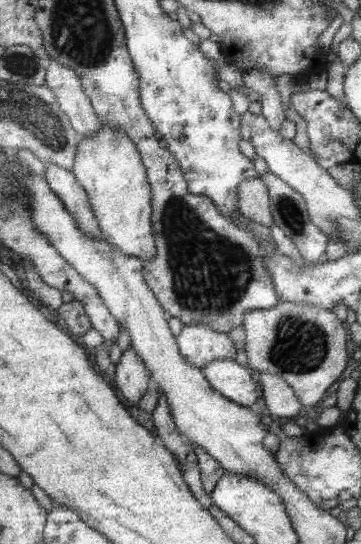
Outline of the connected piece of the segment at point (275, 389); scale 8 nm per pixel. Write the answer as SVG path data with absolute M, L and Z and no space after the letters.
M267 372L256 374L256 378L262 385L262 398L264 398L267 412L278 418L297 417L296 414L302 407L293 389L286 384L286 381Z

